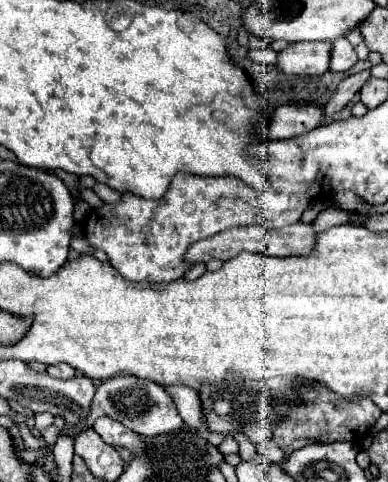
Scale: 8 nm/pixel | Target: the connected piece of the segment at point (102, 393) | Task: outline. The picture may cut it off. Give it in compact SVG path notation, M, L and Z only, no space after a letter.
M128 374L108 378L98 386L94 402L92 402L92 410L90 410L90 420L86 420L84 424L90 426L100 416L110 416L122 422L132 432L138 432L142 436L158 436L158 434L166 434L166 432L174 432L182 428L182 418L178 416L176 404L166 394L166 390L152 380L144 380L144 378L136 378Z

